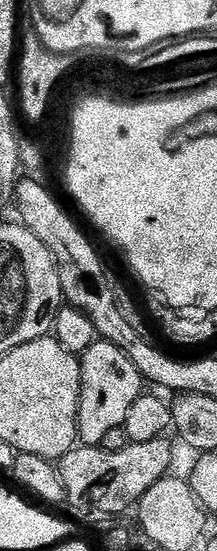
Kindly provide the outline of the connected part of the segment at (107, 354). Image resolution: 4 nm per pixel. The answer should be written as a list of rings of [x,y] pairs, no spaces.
[[[97,339],[79,357],[79,362],[78,440],[84,446],[99,446],[108,431],[124,427],[126,414],[130,414],[130,406],[145,391],[146,381],[128,355],[105,340]]]

